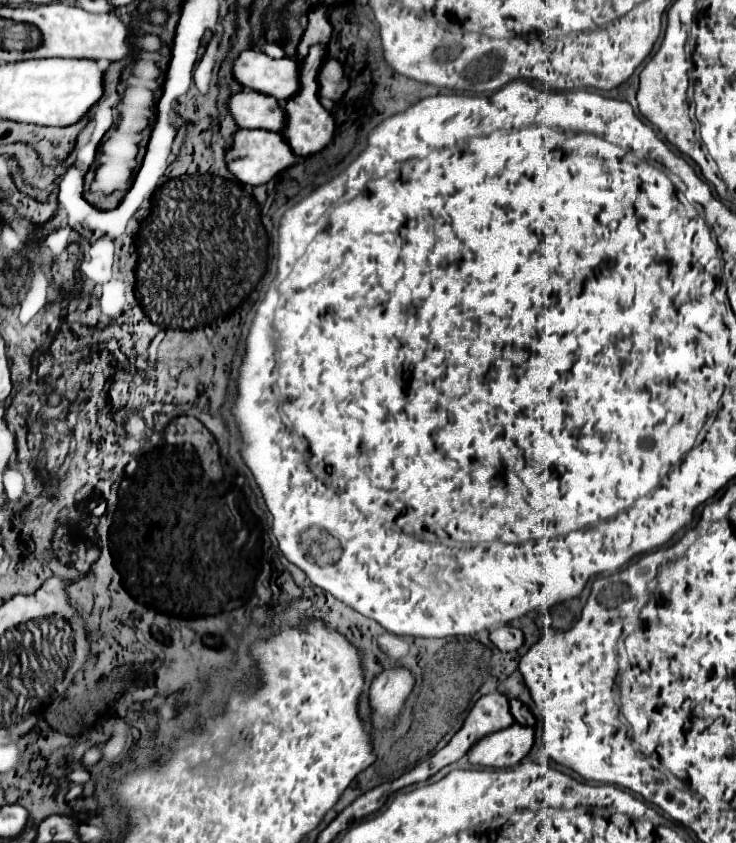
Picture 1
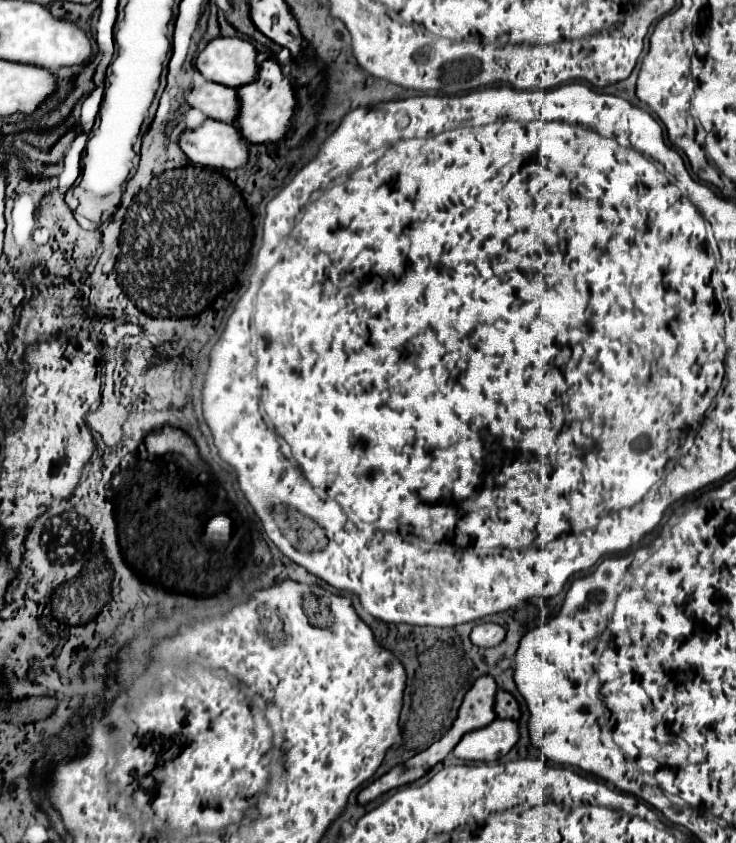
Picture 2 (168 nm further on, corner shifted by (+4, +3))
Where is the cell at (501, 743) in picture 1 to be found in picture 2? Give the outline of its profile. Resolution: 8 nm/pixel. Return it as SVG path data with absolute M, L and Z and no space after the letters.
M494 719L488 727L470 731L456 747L454 755L464 761L494 763L504 757L520 739L520 727L510 719Z

